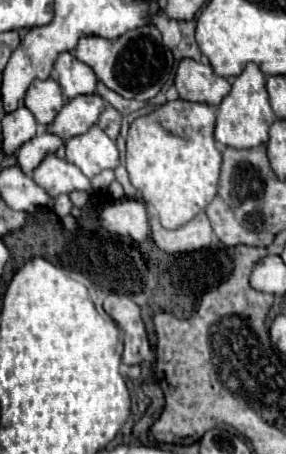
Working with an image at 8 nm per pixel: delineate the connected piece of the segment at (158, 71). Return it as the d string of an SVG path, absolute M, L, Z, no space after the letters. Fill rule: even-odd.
M144 25L132 31L126 31L124 35L116 39L104 39L98 35L84 35L80 37L74 55L82 59L86 65L94 69L98 79L118 95L126 99L138 99L148 101L152 99L160 87L170 79L172 75L172 53L162 43L162 35L154 25Z

